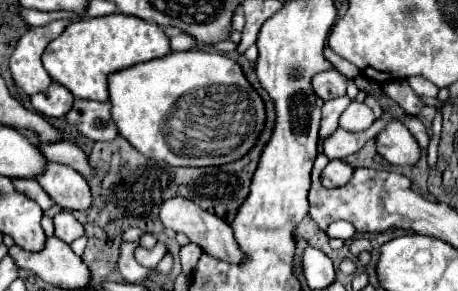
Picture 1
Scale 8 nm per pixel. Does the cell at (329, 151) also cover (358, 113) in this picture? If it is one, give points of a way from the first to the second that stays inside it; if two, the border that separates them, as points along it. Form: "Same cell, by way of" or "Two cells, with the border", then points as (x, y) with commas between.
Two cells, with the border (339, 126), (351, 132), (365, 131), (374, 124), (374, 121), (377, 120)

